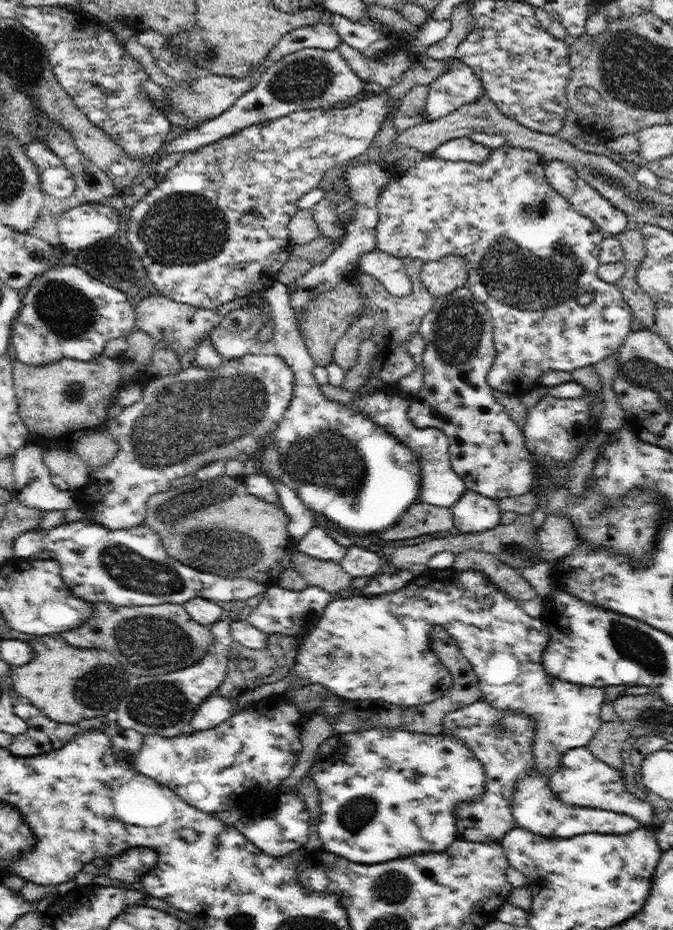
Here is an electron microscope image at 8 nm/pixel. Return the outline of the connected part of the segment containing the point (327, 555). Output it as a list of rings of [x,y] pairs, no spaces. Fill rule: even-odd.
[[[314,526],[298,542],[293,542],[298,550],[324,561],[340,562],[347,548],[334,541],[322,527]]]

